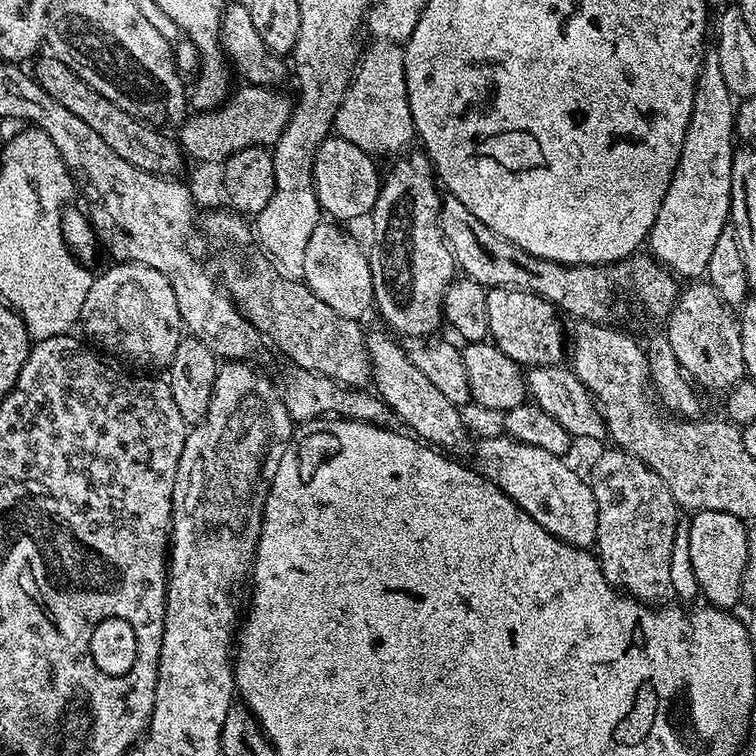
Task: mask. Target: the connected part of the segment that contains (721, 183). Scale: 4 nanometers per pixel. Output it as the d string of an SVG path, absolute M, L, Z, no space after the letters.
M714 54L705 55L704 62L700 65L700 80L696 83L696 97L690 122L686 126L680 161L646 241L647 247L652 247L651 255L677 277L703 277L708 270L710 254L718 243L718 234L729 227L732 211L730 170L736 109L732 92L726 90L718 58Z

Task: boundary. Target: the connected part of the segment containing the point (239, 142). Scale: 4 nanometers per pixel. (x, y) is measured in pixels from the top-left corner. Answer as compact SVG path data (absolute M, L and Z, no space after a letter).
M248 84L237 87L215 110L200 110L179 125L178 143L196 162L225 161L238 150L274 146L292 117L293 101L272 86Z

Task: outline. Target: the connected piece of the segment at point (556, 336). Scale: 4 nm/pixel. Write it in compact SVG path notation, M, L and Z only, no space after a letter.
M490 288L487 289L488 302L488 332L491 343L506 354L506 358L514 358L514 362L521 366L535 366L538 364L559 365L566 356L566 328L560 325L561 313L555 304L542 299L538 294L523 292L518 288Z

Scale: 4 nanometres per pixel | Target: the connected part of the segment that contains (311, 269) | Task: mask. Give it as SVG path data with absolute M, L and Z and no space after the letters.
M322 220L314 228L303 258L302 278L308 288L332 310L343 317L360 320L375 303L372 262L359 242L342 228L345 227L328 220Z

